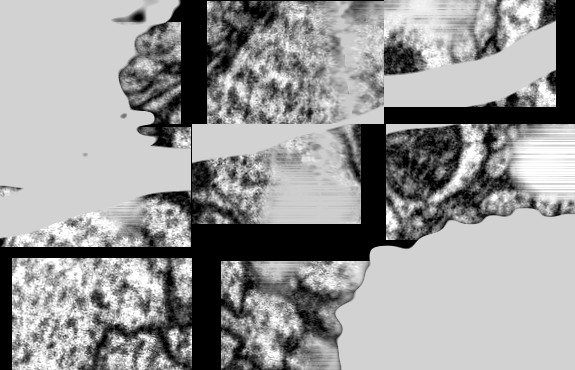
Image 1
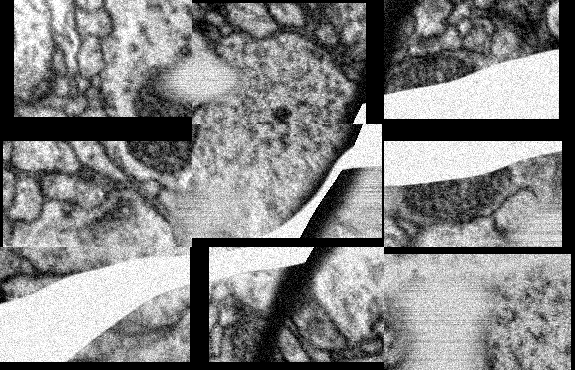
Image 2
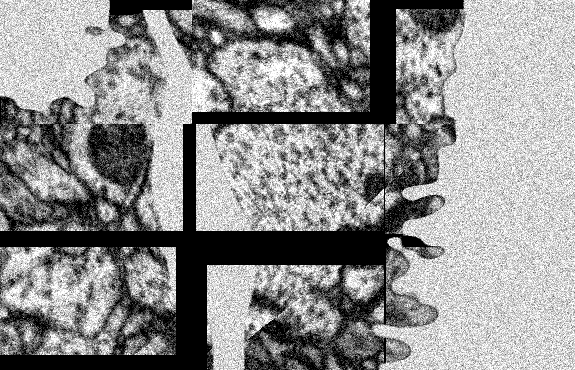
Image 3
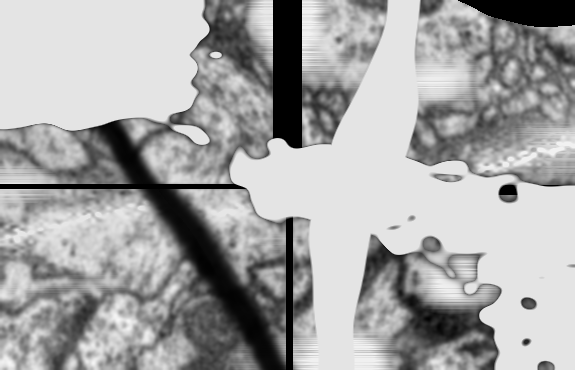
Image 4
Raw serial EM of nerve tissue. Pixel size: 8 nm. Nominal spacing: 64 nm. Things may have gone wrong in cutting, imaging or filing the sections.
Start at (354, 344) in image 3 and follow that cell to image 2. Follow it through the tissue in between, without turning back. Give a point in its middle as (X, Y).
(316, 327)

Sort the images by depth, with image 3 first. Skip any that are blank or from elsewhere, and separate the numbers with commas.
3, 4, 2, 1

